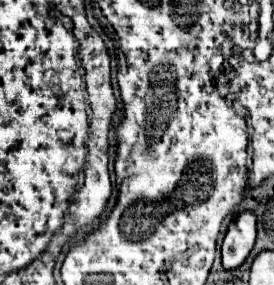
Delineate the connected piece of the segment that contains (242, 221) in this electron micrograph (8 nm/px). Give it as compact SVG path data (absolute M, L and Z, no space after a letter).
M250 210L240 212L228 226L222 242L224 268L238 268L254 248L256 240L256 214Z

